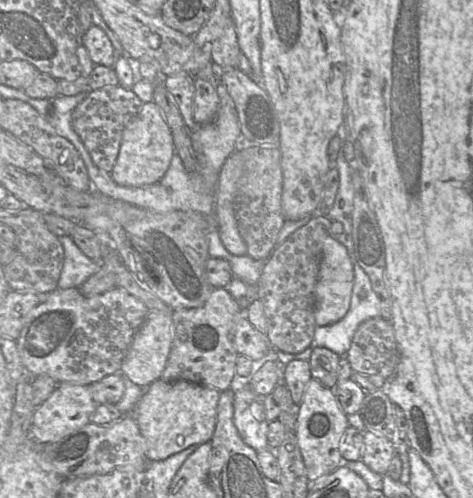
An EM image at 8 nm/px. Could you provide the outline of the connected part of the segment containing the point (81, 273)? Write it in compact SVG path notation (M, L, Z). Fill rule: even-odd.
M60 236L59 240L64 250L64 264L58 287L59 289L78 288L98 271L100 264L87 257L70 236Z

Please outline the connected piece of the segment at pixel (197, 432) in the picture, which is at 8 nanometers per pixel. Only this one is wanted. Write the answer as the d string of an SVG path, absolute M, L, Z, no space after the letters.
M158 379L150 384L132 412L146 443L146 457L150 461L161 461L192 445L201 445L212 439L216 427L217 407L220 391L209 386L186 380L164 381Z

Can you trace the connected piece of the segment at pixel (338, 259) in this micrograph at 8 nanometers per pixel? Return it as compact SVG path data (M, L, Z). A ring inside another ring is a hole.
M330 235L323 242L319 276L316 284L315 323L331 325L342 319L350 308L354 286L354 268L346 247Z

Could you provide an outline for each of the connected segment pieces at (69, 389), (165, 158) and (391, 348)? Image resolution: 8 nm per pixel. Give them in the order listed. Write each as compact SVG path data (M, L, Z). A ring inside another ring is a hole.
M59 383L51 395L35 409L30 427L30 437L38 444L55 442L71 431L90 423L90 417L96 406L89 385Z
M154 102L143 103L137 115L123 131L117 160L110 172L113 180L126 187L140 187L158 182L176 154L171 129Z
M380 316L362 322L346 357L353 372L392 378L400 353L391 320Z

